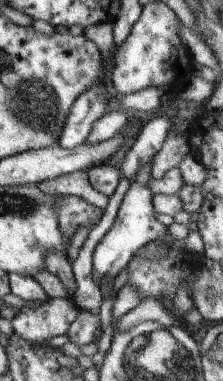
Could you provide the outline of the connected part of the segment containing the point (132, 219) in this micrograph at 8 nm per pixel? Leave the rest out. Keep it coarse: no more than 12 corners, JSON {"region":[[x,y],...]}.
{"region":[[151,162],[138,170],[92,252],[91,280],[114,279],[142,246],[168,233],[155,220]]}

